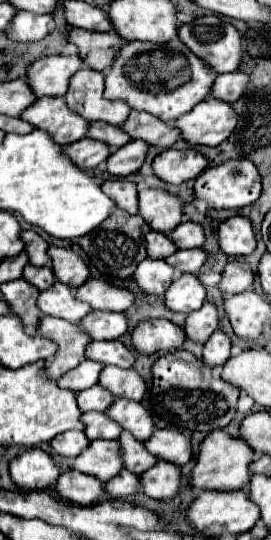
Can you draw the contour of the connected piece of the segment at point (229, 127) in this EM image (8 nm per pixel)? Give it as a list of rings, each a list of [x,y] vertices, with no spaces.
[[[208,97],[200,101],[190,113],[178,117],[174,125],[182,131],[182,137],[192,145],[216,147],[226,141],[238,123],[238,113],[226,101]]]

